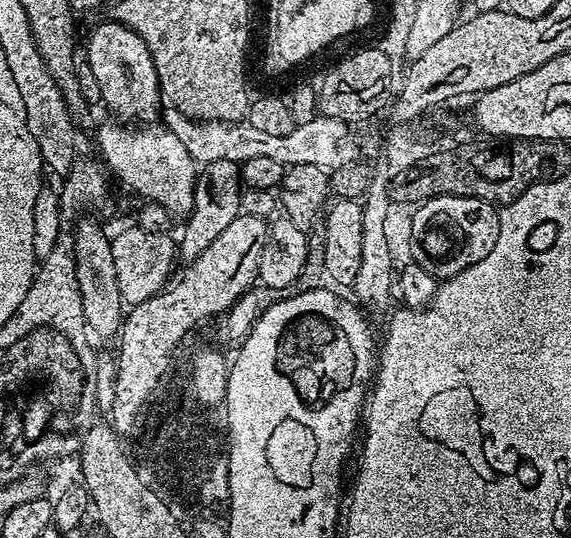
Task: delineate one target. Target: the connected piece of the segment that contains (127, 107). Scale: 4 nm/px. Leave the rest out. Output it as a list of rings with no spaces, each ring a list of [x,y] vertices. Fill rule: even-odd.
[[[104,19],[91,33],[87,41],[87,65],[91,68],[91,77],[99,88],[99,97],[107,104],[107,109],[112,118],[123,123],[135,123],[131,121],[143,121],[139,123],[151,123],[160,116],[159,101],[161,105],[161,94],[159,92],[159,76],[157,67],[153,67],[153,55],[149,55],[149,47],[129,27],[119,24],[117,21]]]

